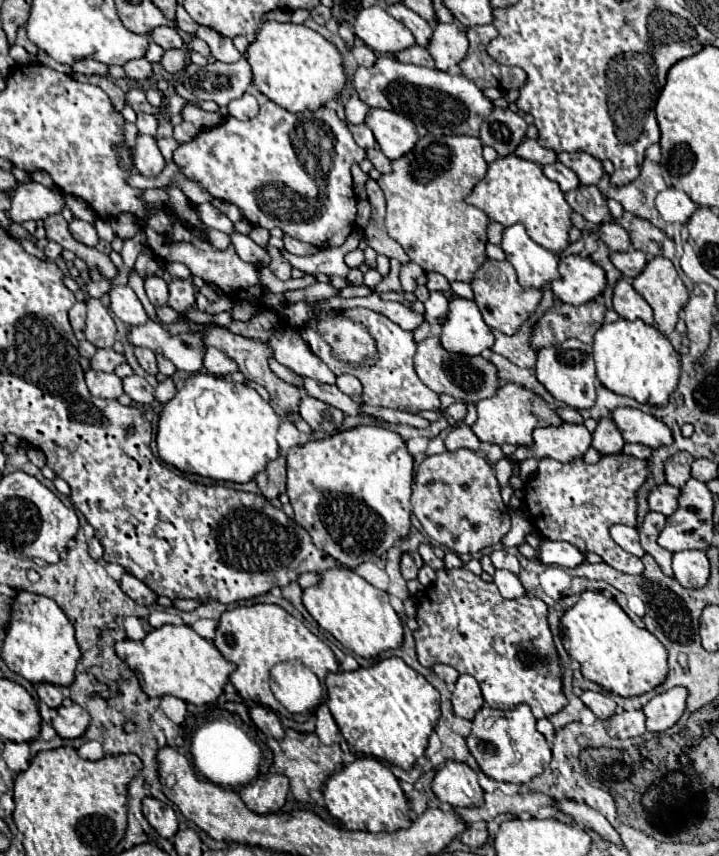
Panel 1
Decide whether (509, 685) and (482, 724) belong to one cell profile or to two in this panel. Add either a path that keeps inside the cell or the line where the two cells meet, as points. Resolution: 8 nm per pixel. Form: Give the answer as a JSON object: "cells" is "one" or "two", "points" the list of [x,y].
{"cells":"two","points":[[485,704],[499,710],[512,710],[519,704],[527,704],[536,719]]}

